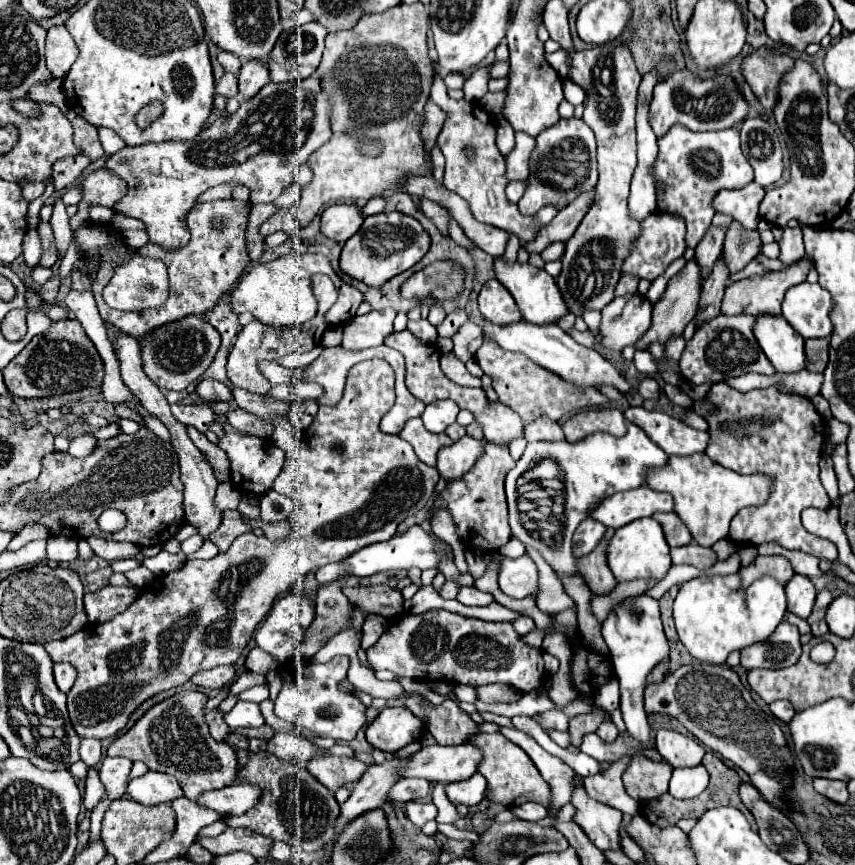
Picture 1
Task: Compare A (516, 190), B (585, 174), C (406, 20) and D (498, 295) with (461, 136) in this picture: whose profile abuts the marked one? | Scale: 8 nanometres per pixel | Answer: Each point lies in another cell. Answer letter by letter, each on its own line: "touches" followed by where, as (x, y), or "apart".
A: touches (506, 194)
B: touches (521, 213)
C: touches (431, 85)
D: apart

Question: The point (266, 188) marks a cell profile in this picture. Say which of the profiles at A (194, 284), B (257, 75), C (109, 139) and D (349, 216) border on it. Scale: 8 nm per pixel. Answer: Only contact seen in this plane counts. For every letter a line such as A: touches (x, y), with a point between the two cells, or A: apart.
A: touches (186, 227)
B: touches (257, 91)
C: touches (117, 151)
D: apart

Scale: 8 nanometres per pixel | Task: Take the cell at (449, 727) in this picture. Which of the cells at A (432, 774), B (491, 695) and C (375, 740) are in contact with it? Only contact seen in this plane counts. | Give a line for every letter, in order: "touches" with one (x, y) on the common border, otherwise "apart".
A: touches (452, 745)
B: apart
C: touches (416, 715)

